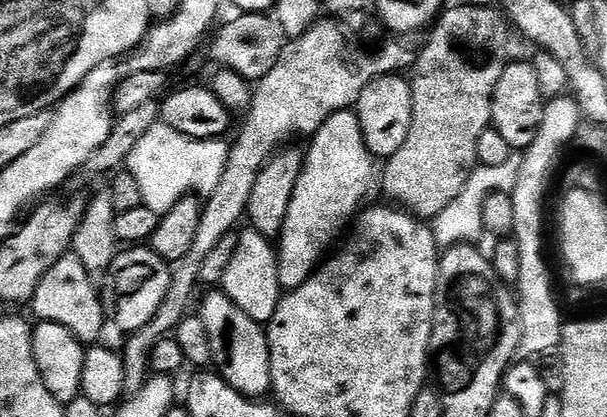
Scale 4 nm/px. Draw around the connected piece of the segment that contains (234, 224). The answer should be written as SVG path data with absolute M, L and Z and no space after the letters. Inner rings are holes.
M319 20L315 26L308 28L308 32L304 32L304 36L291 38L281 47L275 67L253 87L250 106L244 112L243 118L246 119L243 120L234 143L231 141L226 151L224 176L220 176L216 192L205 199L202 207L196 240L192 240L189 252L179 262L173 263L164 304L156 308L156 316L152 316L144 328L134 331L125 339L126 347L121 347L127 391L139 390L145 384L151 373L150 353L156 340L173 335L182 319L187 317L189 310L186 309L190 306L194 286L199 285L198 273L204 259L210 255L212 248L216 248L216 244L220 244L220 240L224 240L224 236L239 229L238 221L246 218L252 187L267 159L279 148L285 147L289 138L294 138L297 134L312 136L324 124L324 120L328 120L328 116L357 107L364 88L368 88L372 80L386 74L406 72L413 67L415 51L410 51L402 43L405 41L390 41L394 42L383 41L379 50L365 50L362 47L365 45L351 40L337 21Z

